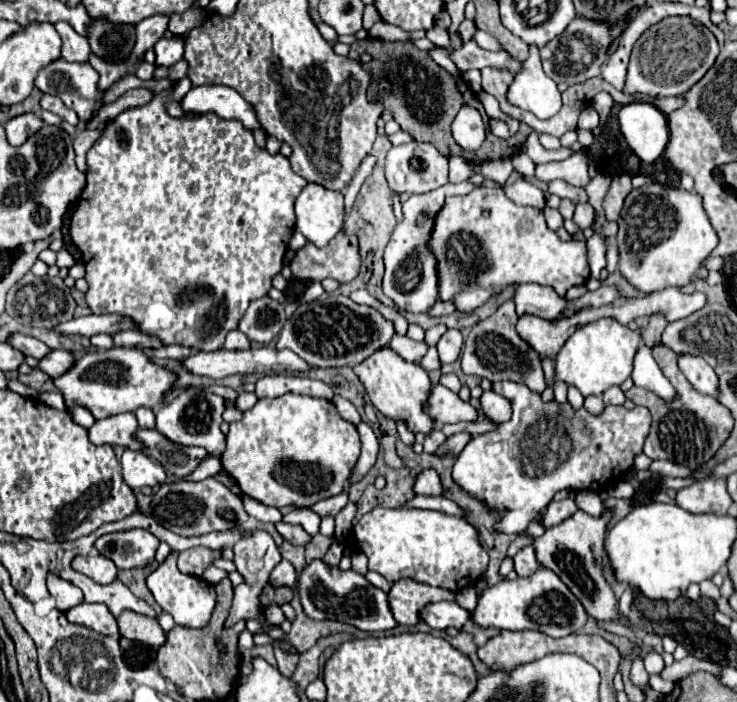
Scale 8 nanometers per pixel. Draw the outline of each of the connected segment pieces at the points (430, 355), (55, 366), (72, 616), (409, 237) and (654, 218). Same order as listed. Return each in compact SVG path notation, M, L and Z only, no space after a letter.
M430 347L428 353L426 353L424 359L422 359L422 369L434 371L434 369L440 369L440 367L442 367L442 363L440 363L440 359L438 359L438 351L436 351L436 347Z
M56 349L48 357L44 357L44 361L40 361L40 369L54 379L54 377L62 377L74 365L74 361L76 359L74 359L72 351Z
M84 603L84 605L76 605L76 609L70 609L66 613L70 623L88 627L96 633L102 635L116 635L118 633L118 625L114 615L108 611L106 605L100 603Z
M462 181L458 185L446 183L434 191L422 193L422 195L410 195L410 199L406 203L402 203L402 215L404 219L396 225L390 243L386 247L384 253L384 263L386 263L386 275L384 275L384 283L382 289L384 293L404 311L412 311L412 313L428 313L432 309L432 305L438 301L438 273L436 273L436 259L434 255L430 255L430 251L424 255L422 259L422 251L424 247L428 247L428 241L432 237L432 229L434 229L434 219L438 215L438 211L444 207L446 197L450 195L468 195L474 189L472 183Z
M648 183L626 197L618 227L618 267L622 277L640 293L684 287L692 281L706 279L708 269L704 261L718 245L718 235L710 225L698 193Z

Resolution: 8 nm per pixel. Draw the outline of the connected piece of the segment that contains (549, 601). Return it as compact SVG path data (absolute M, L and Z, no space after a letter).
M540 567L530 577L520 577L514 581L502 579L494 587L488 587L484 595L478 599L478 607L474 611L474 621L482 627L498 627L508 631L520 629L536 629L550 637L566 637L576 633L586 623L586 613L574 593L560 581L560 577Z

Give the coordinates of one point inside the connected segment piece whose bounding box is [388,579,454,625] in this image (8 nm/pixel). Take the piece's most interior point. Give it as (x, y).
(408, 598)

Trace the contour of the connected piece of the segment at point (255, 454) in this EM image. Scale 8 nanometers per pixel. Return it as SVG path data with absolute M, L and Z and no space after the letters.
M286 393L276 399L260 399L238 423L230 423L222 467L240 485L242 493L270 507L312 507L316 501L342 493L360 457L360 437L352 423L340 417L334 403L310 395Z

